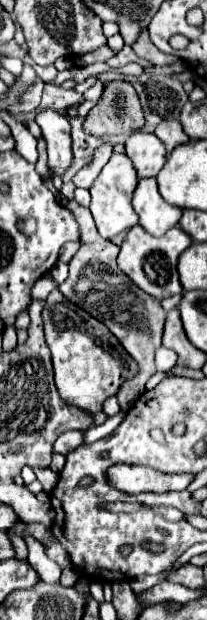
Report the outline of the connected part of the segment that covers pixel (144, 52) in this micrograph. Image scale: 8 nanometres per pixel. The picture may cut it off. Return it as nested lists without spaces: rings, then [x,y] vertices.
[[[146,28],[140,32],[138,40],[132,44],[132,50],[134,50],[140,58],[144,58],[144,60],[148,60],[150,64],[156,64],[156,66],[166,66],[166,64],[178,62],[176,56],[168,56],[168,54],[160,52],[160,50],[150,42],[150,34],[148,34]]]

